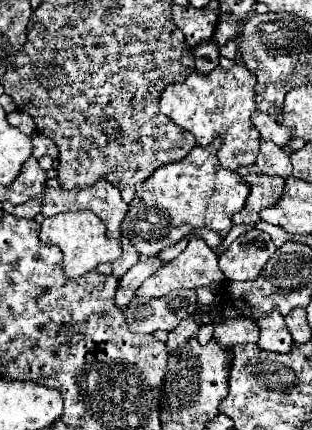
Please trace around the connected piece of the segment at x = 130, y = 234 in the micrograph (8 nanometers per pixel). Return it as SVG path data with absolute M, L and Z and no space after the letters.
M217 140L205 148L195 146L187 158L173 162L171 166L161 166L151 174L151 178L147 178L147 182L143 182L143 186L137 188L135 198L129 204L129 214L123 220L121 236L135 246L139 256L155 256L197 228L209 228L221 238L229 234L233 228L231 216L245 204L249 186L243 184L239 174L219 166L217 150Z

